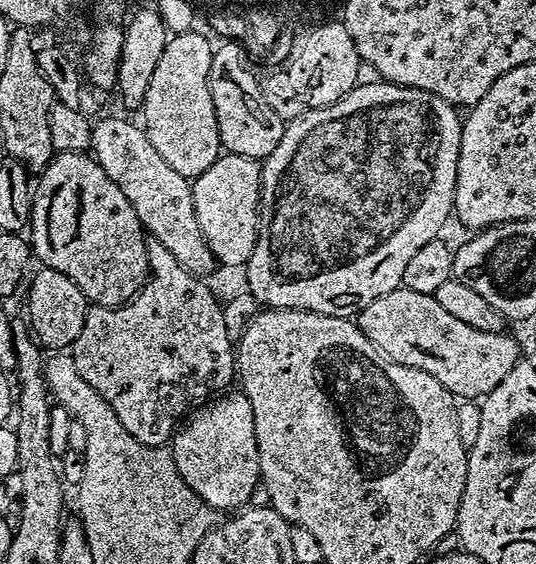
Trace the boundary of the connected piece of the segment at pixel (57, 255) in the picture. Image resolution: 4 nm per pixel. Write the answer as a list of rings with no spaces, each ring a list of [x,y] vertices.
[[[56,153],[38,172],[31,196],[29,242],[43,267],[65,273],[88,304],[120,307],[147,282],[147,241],[133,205],[87,153]]]

